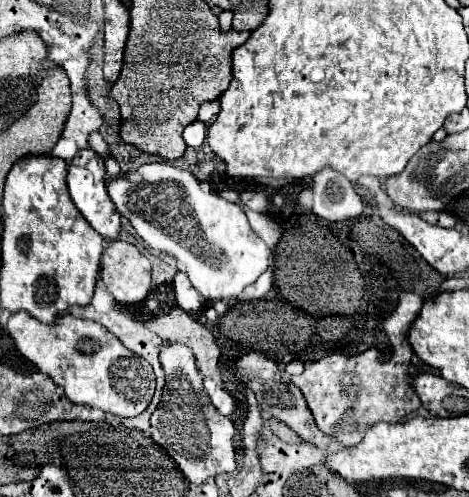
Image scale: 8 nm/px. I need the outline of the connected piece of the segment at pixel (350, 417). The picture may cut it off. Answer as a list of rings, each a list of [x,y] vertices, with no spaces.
[[[402,293],[400,305],[386,321],[386,333],[394,347],[394,355],[386,362],[381,362],[376,349],[368,349],[360,355],[348,357],[332,353],[328,357],[305,363],[304,373],[292,377],[292,383],[304,393],[306,405],[314,415],[318,429],[334,437],[340,445],[356,445],[362,441],[362,435],[376,421],[398,423],[412,415],[422,403],[410,385],[408,365],[412,359],[412,348],[406,343],[408,325],[420,313],[422,297],[416,293]]]

